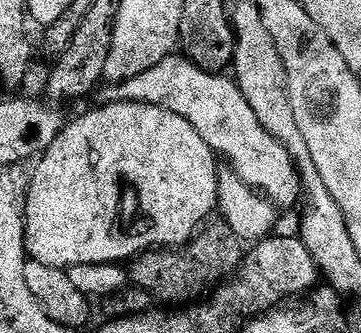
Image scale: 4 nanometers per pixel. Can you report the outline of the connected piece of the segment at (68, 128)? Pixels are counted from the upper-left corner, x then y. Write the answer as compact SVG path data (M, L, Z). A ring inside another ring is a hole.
M109 102L99 104L96 110L91 110L88 114L73 119L72 122L70 119L57 136L57 140L53 140L53 144L49 144L49 148L34 163L35 171L32 172L31 183L27 186L27 203L22 203L21 213L23 216L23 247L27 249L28 259L58 270L67 270L81 264L105 264L106 262L123 264L144 253L148 248L178 248L188 245L200 233L204 225L203 218L210 219L212 217L210 214L214 215L217 210L220 173L218 168L215 168L215 162L217 163L215 151L209 148L209 144L205 144L205 140L201 140L197 128L193 128L189 120L160 106L136 102ZM123 178L129 185L136 186L140 190L139 198L143 201L144 212L147 213L147 231L144 234L126 234L125 231L119 230L119 201L123 198L123 190L119 185L122 184Z

